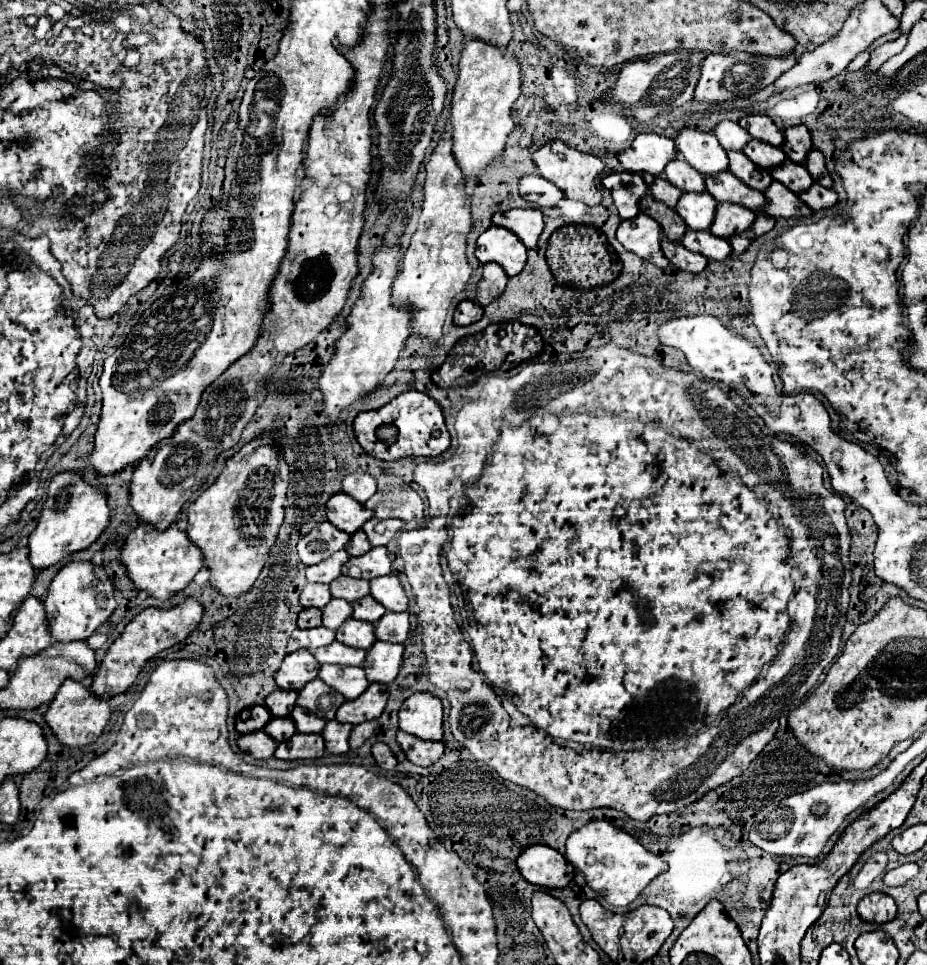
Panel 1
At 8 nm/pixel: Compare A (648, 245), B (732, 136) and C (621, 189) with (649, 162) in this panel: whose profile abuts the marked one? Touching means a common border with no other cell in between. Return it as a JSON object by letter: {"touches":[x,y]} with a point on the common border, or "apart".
{"A":"apart","B":"apart","C":{"touches":[631,171]}}

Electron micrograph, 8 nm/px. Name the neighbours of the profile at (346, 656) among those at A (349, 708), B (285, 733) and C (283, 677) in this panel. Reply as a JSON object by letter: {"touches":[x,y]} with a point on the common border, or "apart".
{"A":"apart","B":"apart","C":{"touches":[316,658]}}

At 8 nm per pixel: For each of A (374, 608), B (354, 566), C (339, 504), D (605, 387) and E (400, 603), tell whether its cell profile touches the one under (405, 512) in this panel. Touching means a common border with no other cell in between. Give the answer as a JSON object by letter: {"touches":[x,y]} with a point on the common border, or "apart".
{"A":"apart","B":"apart","C":{"touches":[369,508]},"D":{"touches":[420,497]},"E":"apart"}

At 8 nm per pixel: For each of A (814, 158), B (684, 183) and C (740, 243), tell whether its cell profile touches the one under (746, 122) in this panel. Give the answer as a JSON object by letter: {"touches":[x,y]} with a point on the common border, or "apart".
{"A":"apart","B":"apart","C":"apart"}

